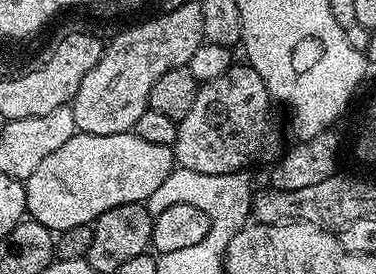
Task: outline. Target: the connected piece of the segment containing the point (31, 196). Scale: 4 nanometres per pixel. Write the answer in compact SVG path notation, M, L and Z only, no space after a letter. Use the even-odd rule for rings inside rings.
M131 131L116 133L112 136L92 136L91 134L79 134L75 132L72 136L72 140L67 140L62 147L56 148L56 152L52 152L52 154L36 168L36 171L32 172L32 176L25 179L25 204L27 215L33 221L44 224L50 231L58 234L68 228L91 225L98 217L100 217L100 215L104 212L108 212L108 208L116 208L120 204L132 204L133 202L145 203L146 198L152 196L152 192L156 192L156 188L160 188L160 184L164 184L164 180L174 169L176 169L176 159L171 147L160 144L151 144L148 140L141 139Z

